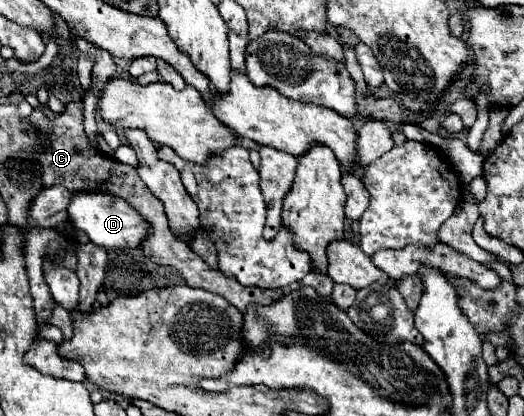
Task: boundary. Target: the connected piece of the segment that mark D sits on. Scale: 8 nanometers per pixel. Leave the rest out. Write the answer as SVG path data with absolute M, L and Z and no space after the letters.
M77 192L73 194L69 208L67 208L69 222L85 232L89 240L101 248L135 248L141 244L145 234L149 234L149 228L145 226L145 220L119 196L113 196L109 192Z

